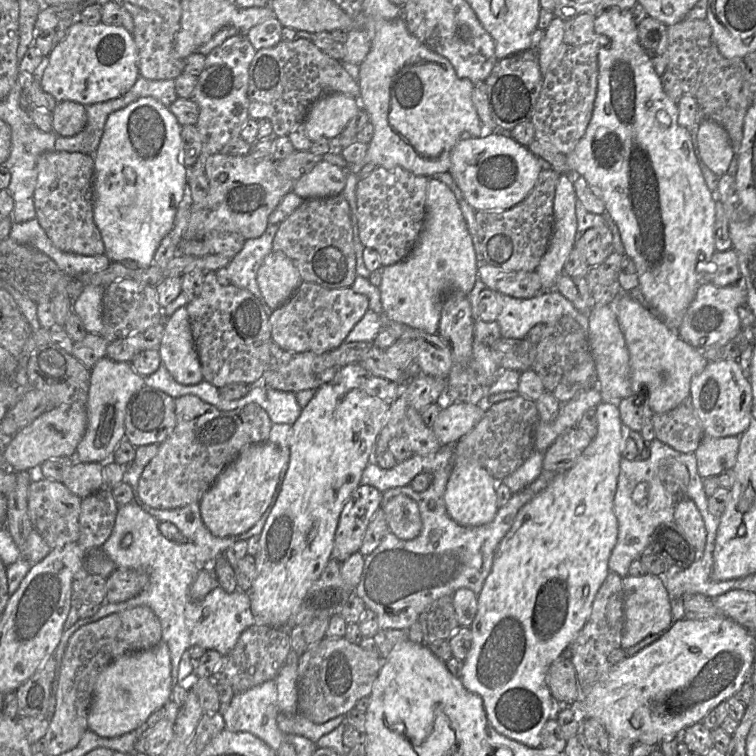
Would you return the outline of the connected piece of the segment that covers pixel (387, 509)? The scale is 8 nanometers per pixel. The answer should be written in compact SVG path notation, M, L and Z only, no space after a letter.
M405 494L392 497L383 507L388 527L402 540L411 540L420 534L422 520L418 504Z

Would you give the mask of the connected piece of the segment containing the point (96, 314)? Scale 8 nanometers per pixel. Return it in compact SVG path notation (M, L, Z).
M88 285L72 304L73 311L80 317L87 333L102 336L102 299L105 288L105 286Z

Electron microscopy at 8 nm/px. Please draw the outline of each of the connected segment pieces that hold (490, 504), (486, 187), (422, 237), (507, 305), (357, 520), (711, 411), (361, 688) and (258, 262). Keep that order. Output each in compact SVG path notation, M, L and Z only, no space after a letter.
M468 463L455 466L445 490L445 504L449 516L458 524L477 527L490 523L496 516L498 481L483 467Z
M495 131L483 137L461 138L451 152L449 172L475 211L504 211L528 196L544 167L548 166L509 134Z
M430 178L425 218L415 246L405 259L382 267L382 282L379 288L384 316L426 333L438 334L443 293L448 289L455 289L468 295L478 280L478 266L472 238L455 195L443 182Z
M558 290L541 291L529 299L518 299L503 294L501 298L503 306L496 322L499 324L501 335L504 338L525 339L529 330L535 325L543 323L554 325L563 316L574 318L588 335L588 314L578 311Z
M359 485L339 516L331 557L343 562L360 550L367 526L381 506L383 493L371 485Z
M722 360L708 362L706 367L695 375L690 385L690 398L698 418L702 424L705 436L714 438L741 436L750 426L753 409L753 394L750 380L742 373L738 360Z
M326 636L309 647L298 660L298 710L314 723L325 723L347 714L356 702L369 696L382 667L383 659L374 657L359 644Z
M269 224L260 237L245 240L243 248L226 266L231 284L252 293L268 316L274 309L264 300L256 276L266 256L273 251L273 240L278 228L278 224Z

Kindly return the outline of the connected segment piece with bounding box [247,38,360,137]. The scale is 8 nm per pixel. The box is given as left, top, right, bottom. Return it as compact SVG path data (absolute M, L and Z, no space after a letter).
M296 38L293 41L281 40L277 45L256 51L249 67L249 85L247 96L249 100L248 113L251 119L268 119L276 137L288 134L303 123L310 106L323 95L343 93L360 100L360 89L355 81L338 61L316 47L311 40Z

